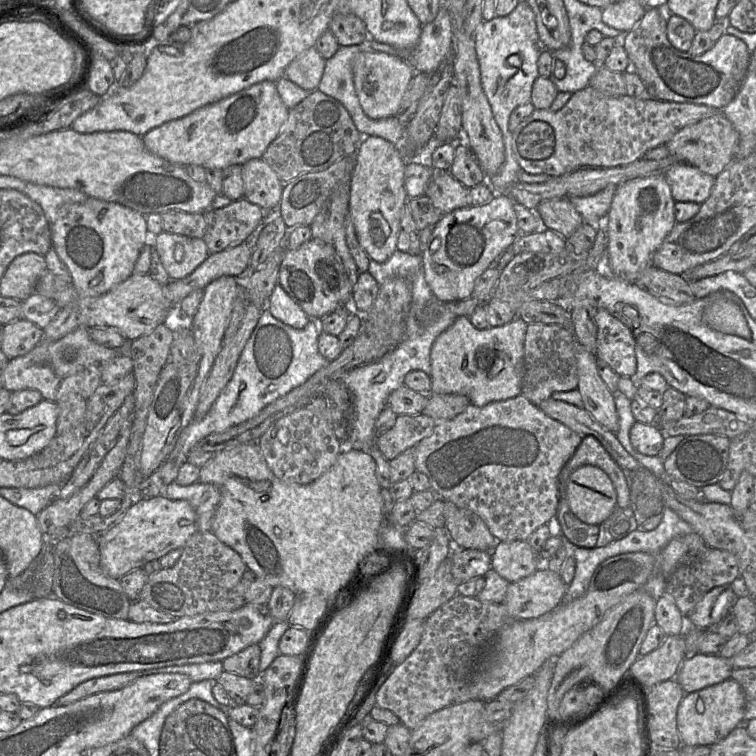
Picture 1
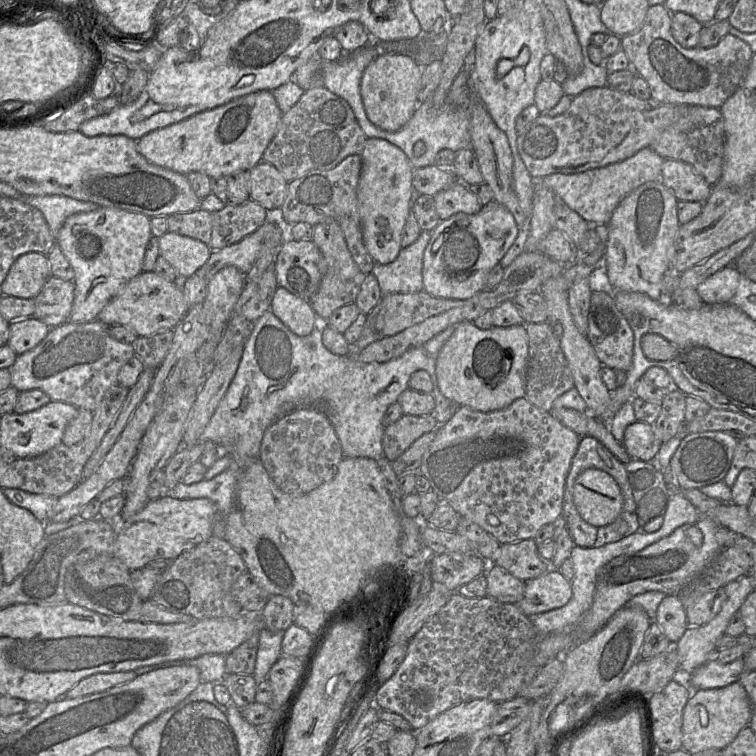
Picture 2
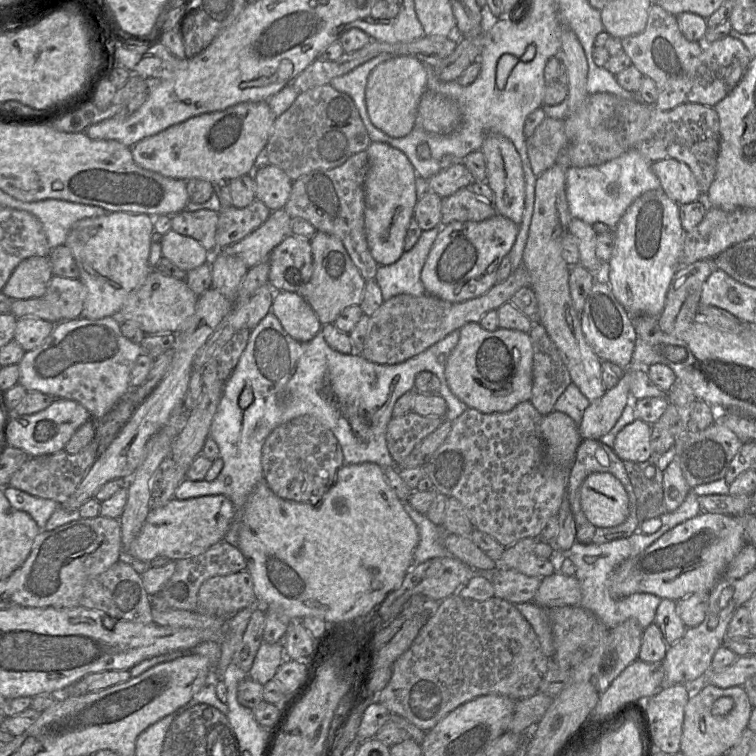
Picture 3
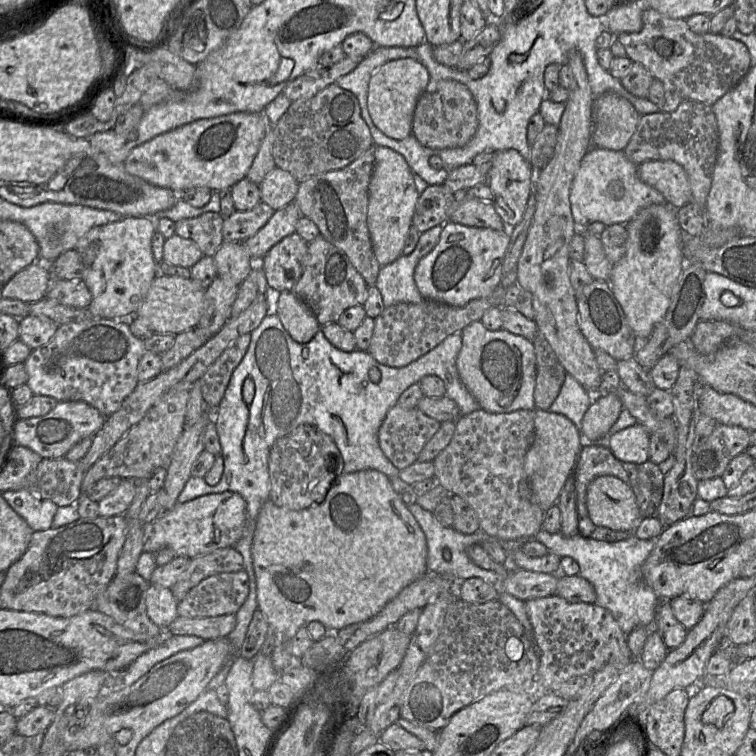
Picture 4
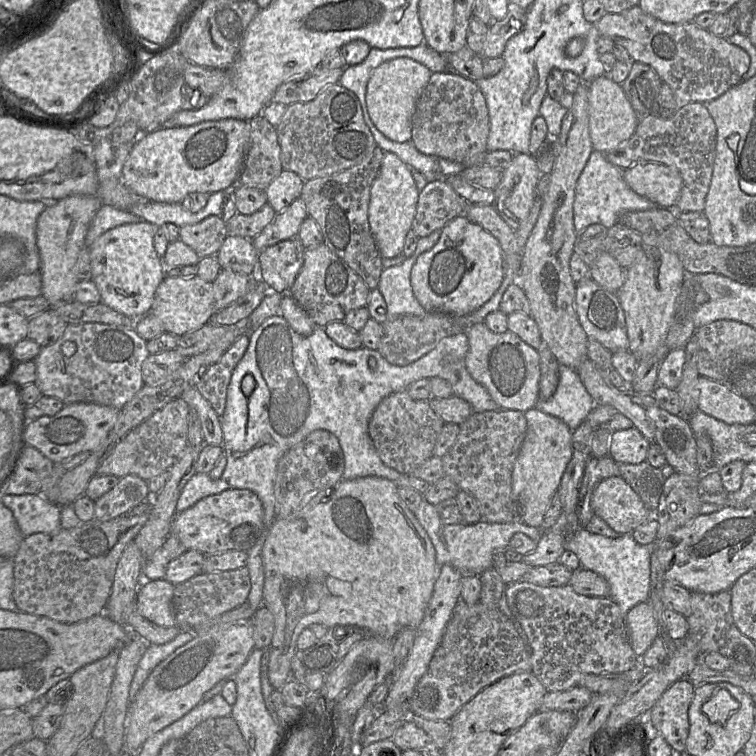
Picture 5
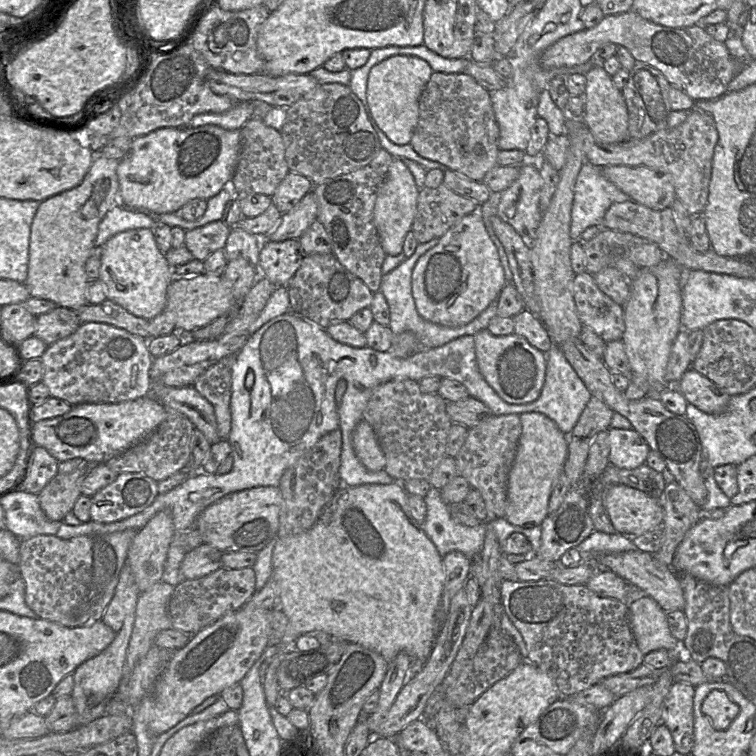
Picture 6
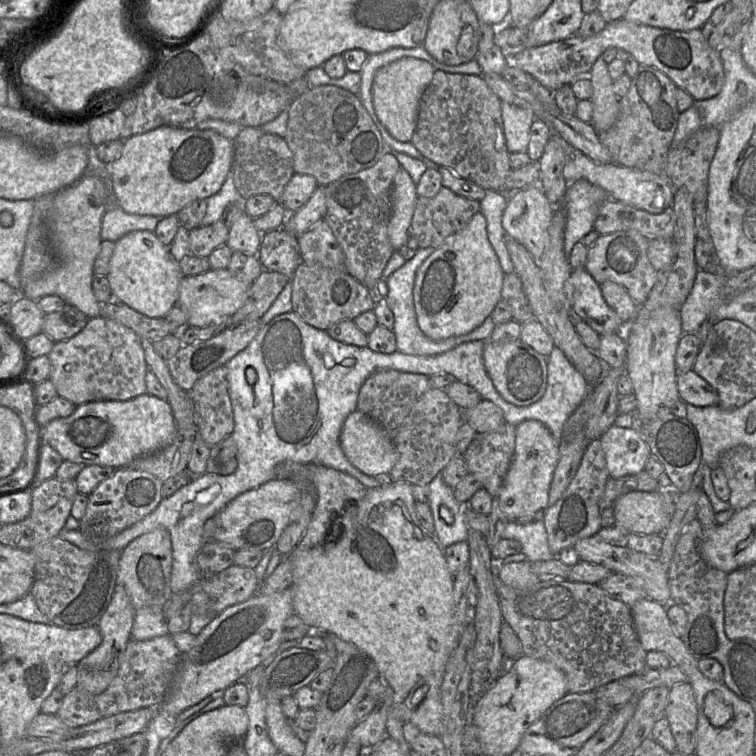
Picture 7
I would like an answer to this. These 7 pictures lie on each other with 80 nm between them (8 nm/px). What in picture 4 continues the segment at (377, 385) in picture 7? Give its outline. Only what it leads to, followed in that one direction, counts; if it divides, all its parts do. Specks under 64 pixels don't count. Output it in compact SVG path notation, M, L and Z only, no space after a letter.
M394 405L378 431L379 445L385 456L399 470L415 462L425 444L439 430L441 423L417 407Z

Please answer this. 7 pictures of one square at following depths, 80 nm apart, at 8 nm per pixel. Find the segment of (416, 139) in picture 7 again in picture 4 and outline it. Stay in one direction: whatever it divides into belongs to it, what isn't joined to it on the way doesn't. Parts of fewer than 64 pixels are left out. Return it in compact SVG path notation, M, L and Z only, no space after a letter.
M430 78L416 104L412 135L430 149L457 148L466 145L477 128L477 104L468 87L455 80Z

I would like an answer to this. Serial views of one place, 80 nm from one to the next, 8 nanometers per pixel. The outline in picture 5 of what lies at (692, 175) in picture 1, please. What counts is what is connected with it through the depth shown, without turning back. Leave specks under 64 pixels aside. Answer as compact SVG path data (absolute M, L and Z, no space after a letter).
M658 162L636 163L623 170L627 185L638 195L661 208L674 208L679 200L683 180L674 167Z

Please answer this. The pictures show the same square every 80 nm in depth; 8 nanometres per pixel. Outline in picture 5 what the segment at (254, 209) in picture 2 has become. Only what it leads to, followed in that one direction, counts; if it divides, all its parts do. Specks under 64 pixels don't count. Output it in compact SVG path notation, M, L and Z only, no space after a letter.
M268 203L251 215L238 213L226 222L227 235L253 239L274 220L276 214Z

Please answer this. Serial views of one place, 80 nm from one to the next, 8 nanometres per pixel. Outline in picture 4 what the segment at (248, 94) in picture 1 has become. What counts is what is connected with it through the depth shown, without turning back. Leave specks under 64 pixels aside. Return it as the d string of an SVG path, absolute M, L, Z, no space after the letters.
M235 112L216 118L199 119L135 147L124 162L125 170L147 183L168 188L180 194L194 187L205 187L213 192L231 189L246 177L257 155L266 132L267 119L264 113Z

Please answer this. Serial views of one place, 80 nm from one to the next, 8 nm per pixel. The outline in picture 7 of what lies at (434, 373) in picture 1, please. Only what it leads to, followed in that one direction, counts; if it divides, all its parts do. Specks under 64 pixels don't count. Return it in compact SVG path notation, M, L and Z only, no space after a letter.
M517 339L507 343L488 340L483 351L484 365L495 388L508 402L528 406L541 399L547 387L547 357Z

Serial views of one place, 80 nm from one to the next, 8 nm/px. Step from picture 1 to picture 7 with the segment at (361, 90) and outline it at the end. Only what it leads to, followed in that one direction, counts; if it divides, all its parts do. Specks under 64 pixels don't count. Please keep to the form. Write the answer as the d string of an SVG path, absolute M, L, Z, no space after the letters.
M403 57L375 72L372 83L374 109L380 122L396 140L411 141L418 123L420 100L434 72L429 62L413 57Z

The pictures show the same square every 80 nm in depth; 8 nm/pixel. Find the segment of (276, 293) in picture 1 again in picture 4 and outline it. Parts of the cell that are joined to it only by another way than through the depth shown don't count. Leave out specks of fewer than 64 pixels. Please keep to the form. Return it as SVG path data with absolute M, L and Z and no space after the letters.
M283 291L277 300L277 316L293 340L309 342L322 327L312 310L293 291Z

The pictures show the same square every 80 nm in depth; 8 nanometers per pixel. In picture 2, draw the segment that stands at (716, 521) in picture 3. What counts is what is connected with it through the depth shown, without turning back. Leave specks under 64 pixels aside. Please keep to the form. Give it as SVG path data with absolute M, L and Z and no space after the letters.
M700 517L696 522L678 527L669 536L640 551L613 558L598 570L592 605L576 623L558 633L545 636L538 633L534 663L543 667L555 658L562 658L570 649L593 636L617 610L638 594L648 591L678 594L696 579L713 554L720 550L715 523L708 517Z

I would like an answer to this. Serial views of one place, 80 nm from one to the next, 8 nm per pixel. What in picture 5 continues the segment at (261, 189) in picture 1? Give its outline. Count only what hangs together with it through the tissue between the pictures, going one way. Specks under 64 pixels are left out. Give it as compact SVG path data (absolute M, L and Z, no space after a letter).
M283 170L265 190L267 203L278 213L300 198L305 181L295 172Z

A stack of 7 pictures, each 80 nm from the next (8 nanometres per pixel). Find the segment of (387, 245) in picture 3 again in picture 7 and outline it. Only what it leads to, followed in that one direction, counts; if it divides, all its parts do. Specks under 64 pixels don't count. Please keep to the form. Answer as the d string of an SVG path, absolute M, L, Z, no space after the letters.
M400 165L391 191L392 214L388 224L388 237L395 251L406 241L417 202L416 184Z

